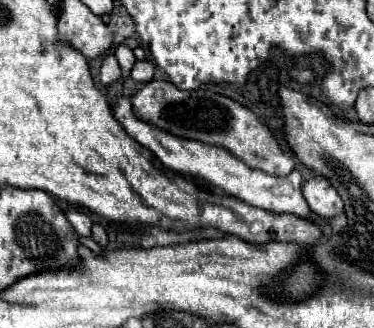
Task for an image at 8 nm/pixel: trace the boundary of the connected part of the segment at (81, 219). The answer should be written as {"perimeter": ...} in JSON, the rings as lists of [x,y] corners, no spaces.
{"perimeter":[[[70,211],[66,217],[72,221],[74,229],[76,229],[82,237],[90,237],[90,235],[92,235],[92,221],[90,221],[90,217],[88,217],[86,213]]]}

